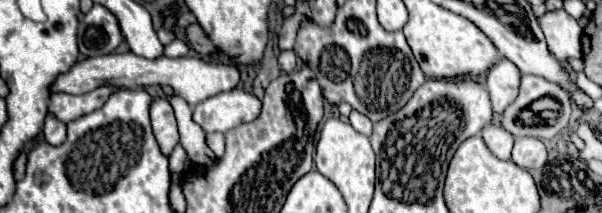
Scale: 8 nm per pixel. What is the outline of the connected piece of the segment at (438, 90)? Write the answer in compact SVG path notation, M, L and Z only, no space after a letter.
M460 78L460 80L456 80L456 82L452 82L452 80L426 80L424 86L418 88L418 92L412 96L410 104L406 104L406 108L402 108L397 113L388 116L386 120L380 120L378 124L374 124L374 134L370 136L370 140L372 140L372 148L376 150L376 154L382 152L382 146L384 146L384 142L386 142L386 136L388 136L390 128L394 128L396 122L403 121L405 118L408 118L408 116L416 116L418 110L430 106L434 100L454 100L454 102L460 106L462 115L464 115L464 128L462 128L461 137L456 138L456 144L461 144L466 138L470 138L470 136L476 136L486 124L492 122L490 98L488 98L486 88L484 88L480 82L476 82L476 80L472 80L472 78Z

